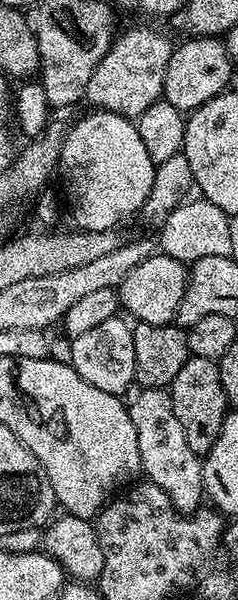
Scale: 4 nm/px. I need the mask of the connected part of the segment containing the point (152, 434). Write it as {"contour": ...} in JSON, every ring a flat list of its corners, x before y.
{"contour":[[140,388,139,394,129,401,133,427,137,427,137,447,141,451,142,472,173,503,179,513,190,515,204,504,203,462,200,454,193,452,185,443,185,431,173,411,171,395,167,389]]}

